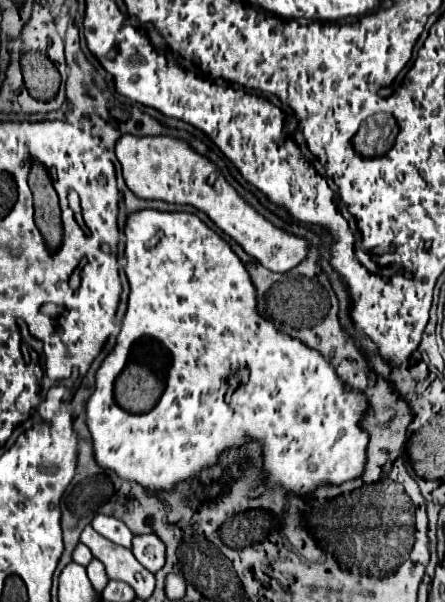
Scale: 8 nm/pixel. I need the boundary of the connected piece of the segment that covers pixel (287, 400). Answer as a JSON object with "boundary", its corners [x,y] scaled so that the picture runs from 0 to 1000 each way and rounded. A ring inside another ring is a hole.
{"boundary":[[[324,347],[310,354],[297,354],[283,367],[283,460],[292,467],[292,497],[288,497],[288,517],[274,537],[274,550],[265,556],[265,570],[252,580],[252,586],[234,596],[229,610],[216,620],[216,650],[207,653],[207,659],[193,669],[193,703],[198,713],[207,719],[207,736],[211,736],[211,756],[220,772],[261,782],[274,796],[288,799],[306,799],[324,809],[333,809],[337,816],[382,816],[400,799],[445,789],[449,779],[472,776],[485,769],[494,749],[503,749],[508,743],[521,739],[544,739],[553,733],[553,726],[571,726],[580,733],[593,736],[593,776],[607,786],[602,799],[620,799],[625,806],[634,806],[643,816],[652,812],[652,819],[665,822],[683,822],[701,812],[710,812],[719,802],[746,802],[746,806],[764,806],[773,799],[787,799],[804,789],[813,789],[818,769],[822,769],[822,739],[827,739],[827,723],[822,716],[809,713],[809,693],[822,686],[827,679],[827,666],[813,653],[791,650],[787,643],[769,640],[764,626],[755,623],[755,616],[746,613],[746,606],[737,600],[728,600],[728,593],[706,583],[692,580],[688,573],[679,573],[670,563],[656,563],[647,556],[634,556],[616,537],[589,530],[575,517],[575,483],[571,473],[562,470],[562,457],[553,450],[553,444],[544,440],[544,434],[535,430],[535,424],[517,414],[517,407],[494,397],[472,377],[463,377],[440,357],[431,354],[364,354],[351,347]],[[292,590],[328,590],[328,600],[364,600],[364,626],[369,626],[369,653],[360,656],[351,676],[342,676],[333,686],[288,686],[279,683],[261,666],[256,666],[256,630],[270,623],[270,616],[283,610]],[[535,606],[557,606],[562,623],[553,636],[539,636],[530,653],[521,656],[517,669],[503,666],[503,653],[508,653],[508,626],[521,613],[530,613]]]}

